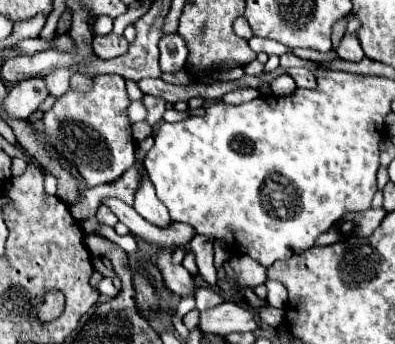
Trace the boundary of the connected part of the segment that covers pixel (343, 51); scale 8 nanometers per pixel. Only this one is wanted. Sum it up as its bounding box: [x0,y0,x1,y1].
[335,33,365,63]

